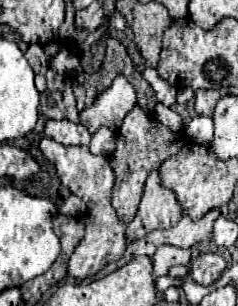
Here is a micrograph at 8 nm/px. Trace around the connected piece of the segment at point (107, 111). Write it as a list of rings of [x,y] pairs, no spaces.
[[[118,76],[112,86],[94,100],[90,108],[84,108],[80,112],[80,124],[84,124],[92,134],[100,126],[116,132],[122,126],[124,116],[134,108],[134,104],[136,92],[132,84],[124,76]]]

